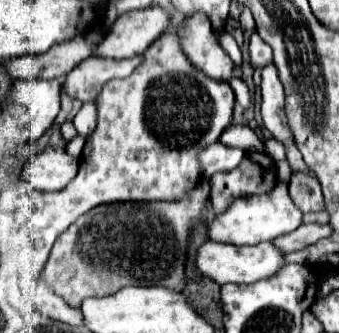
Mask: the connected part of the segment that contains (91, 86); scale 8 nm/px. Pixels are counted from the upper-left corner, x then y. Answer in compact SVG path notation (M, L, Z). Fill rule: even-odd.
M92 56L88 58L88 62L80 62L80 66L76 66L76 70L72 70L72 74L66 76L62 86L68 96L80 102L94 102L108 80L126 78L142 62L144 62L142 56L122 60Z

